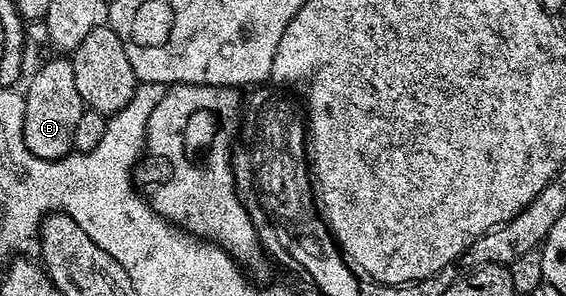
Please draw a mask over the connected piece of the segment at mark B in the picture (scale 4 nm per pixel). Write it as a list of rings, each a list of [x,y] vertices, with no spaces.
[[[64,56],[52,58],[32,79],[28,82],[28,90],[23,91],[24,103],[26,104],[26,116],[24,117],[24,139],[26,148],[34,156],[42,160],[58,160],[65,158],[74,150],[74,128],[78,128],[78,120],[82,120],[86,109],[82,96],[78,96],[78,84],[74,84],[74,68],[71,61]]]

